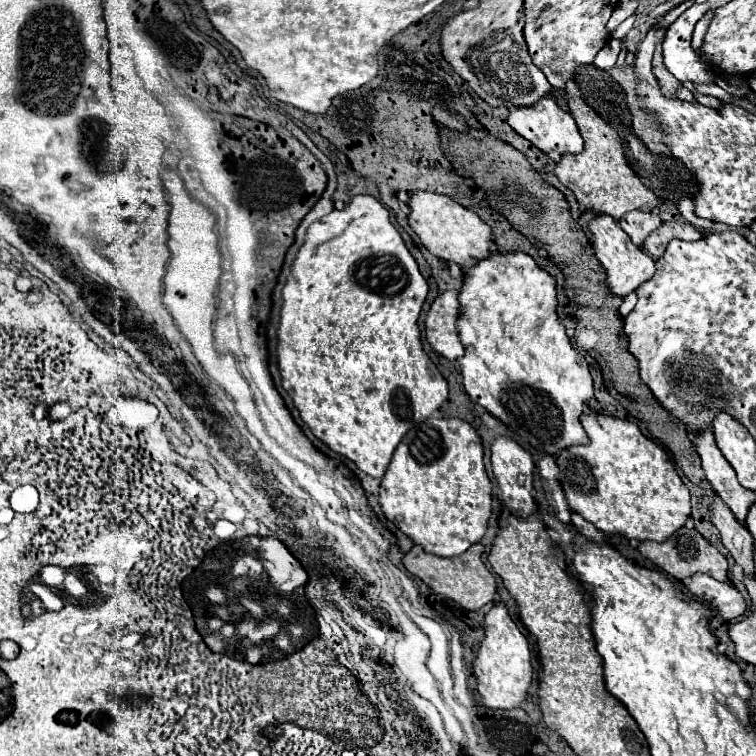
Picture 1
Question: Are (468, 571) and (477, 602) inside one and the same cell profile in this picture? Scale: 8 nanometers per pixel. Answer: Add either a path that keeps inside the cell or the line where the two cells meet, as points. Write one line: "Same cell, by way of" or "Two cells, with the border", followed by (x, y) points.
Same cell, by way of (481, 586)

